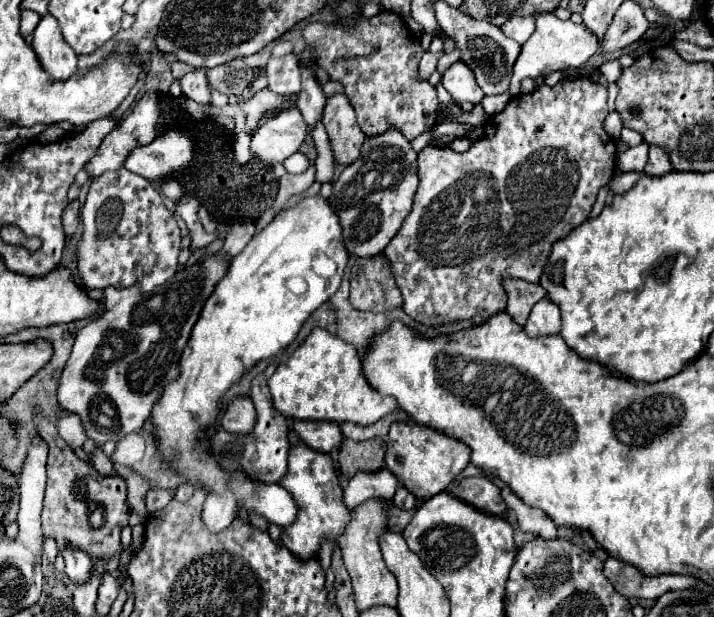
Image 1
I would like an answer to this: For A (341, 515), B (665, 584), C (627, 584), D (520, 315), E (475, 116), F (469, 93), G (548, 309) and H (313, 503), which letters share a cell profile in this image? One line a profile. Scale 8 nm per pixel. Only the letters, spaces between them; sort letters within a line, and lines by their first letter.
A H
B C
D
E
F
G

